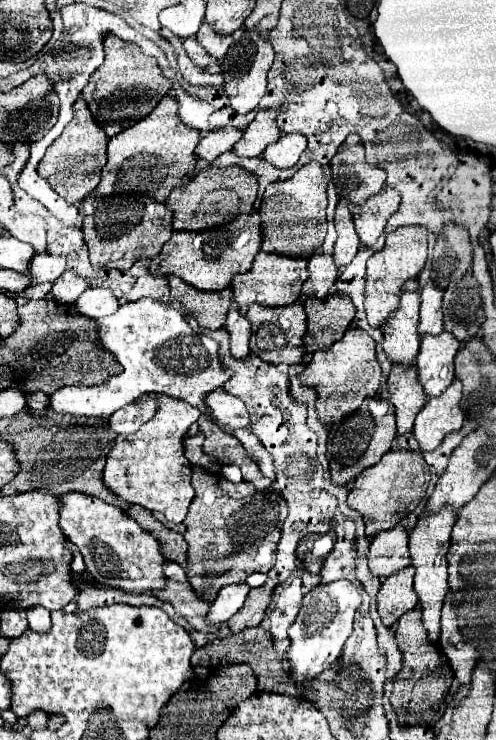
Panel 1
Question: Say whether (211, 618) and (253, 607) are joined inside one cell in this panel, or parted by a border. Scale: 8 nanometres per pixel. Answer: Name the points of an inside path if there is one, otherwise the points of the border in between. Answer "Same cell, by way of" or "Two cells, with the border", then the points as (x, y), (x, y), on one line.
Two cells, with the border (226, 625), (227, 621), (243, 606), (251, 588)

